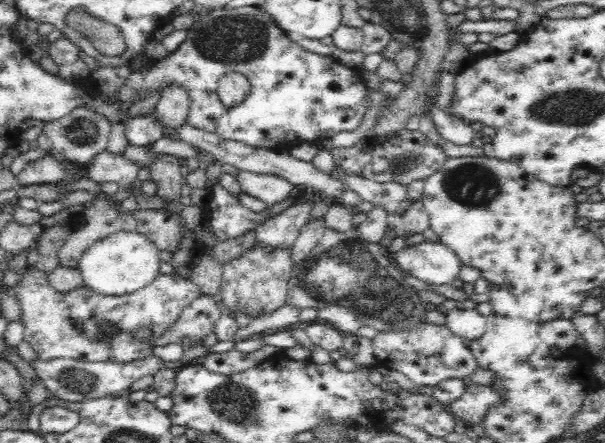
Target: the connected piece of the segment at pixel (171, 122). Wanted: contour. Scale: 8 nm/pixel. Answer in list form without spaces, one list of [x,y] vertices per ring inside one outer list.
[[[168,85],[163,89],[155,109],[164,134],[177,139],[175,132],[187,122],[189,106],[190,97],[184,85]]]

